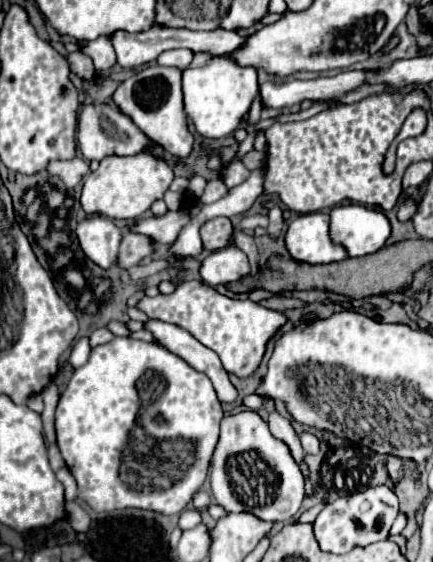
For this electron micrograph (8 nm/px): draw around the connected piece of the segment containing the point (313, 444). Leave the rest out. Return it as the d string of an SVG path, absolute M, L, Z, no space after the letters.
M301 433L299 439L301 439L305 453L317 453L319 451L319 439L313 433Z

